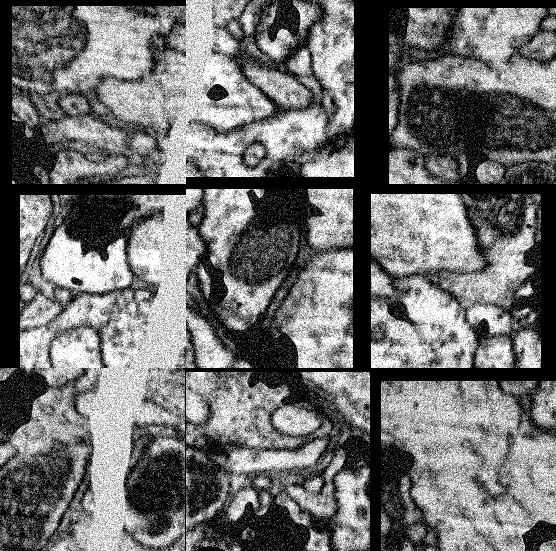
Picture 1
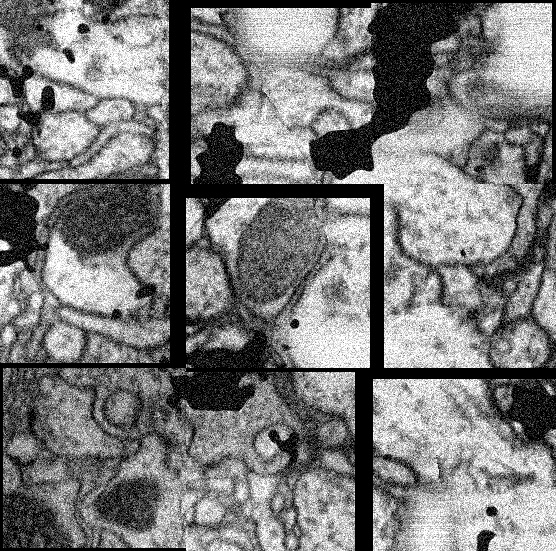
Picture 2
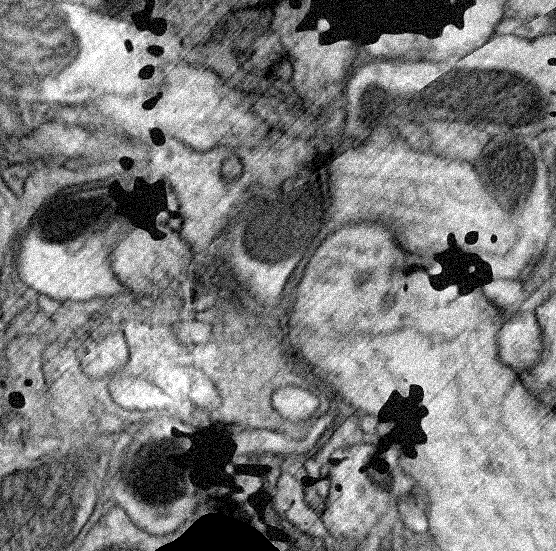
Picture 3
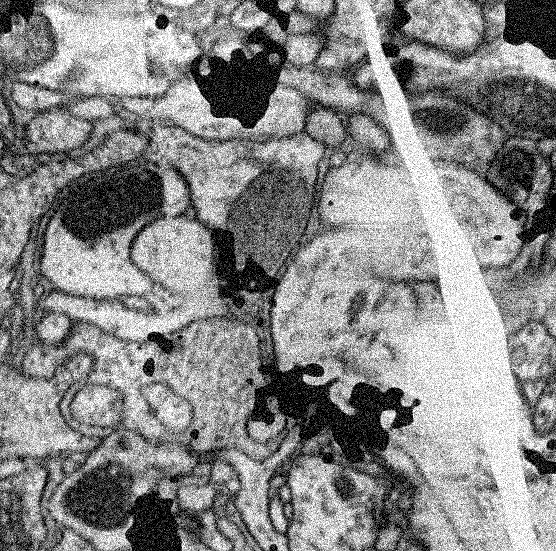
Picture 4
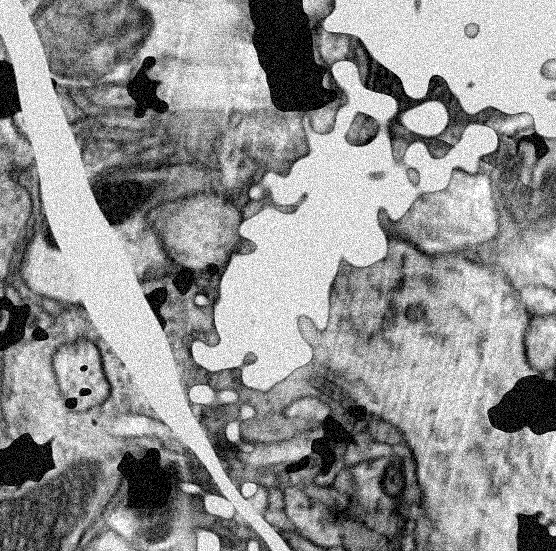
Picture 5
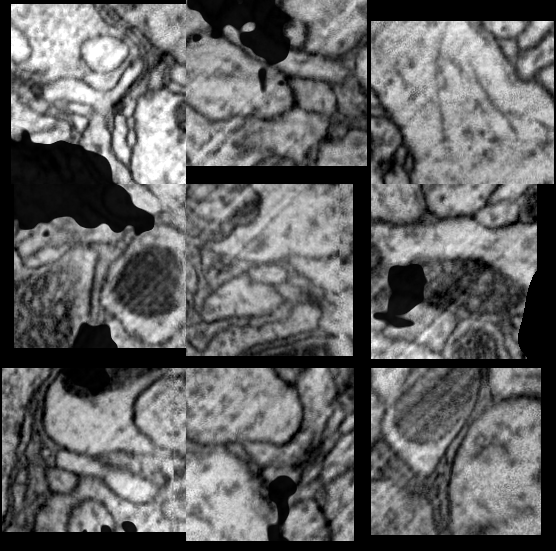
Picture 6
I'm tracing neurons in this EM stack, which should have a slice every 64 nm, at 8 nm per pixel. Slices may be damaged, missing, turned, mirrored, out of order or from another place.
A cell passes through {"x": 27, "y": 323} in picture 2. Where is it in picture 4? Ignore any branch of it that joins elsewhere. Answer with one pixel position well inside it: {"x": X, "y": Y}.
{"x": 132, "y": 327}

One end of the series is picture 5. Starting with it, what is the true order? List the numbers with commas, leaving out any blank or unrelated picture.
5, 1, 3, 6, 4, 2

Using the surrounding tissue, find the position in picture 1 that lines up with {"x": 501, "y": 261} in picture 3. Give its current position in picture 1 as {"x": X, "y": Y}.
{"x": 483, "y": 287}

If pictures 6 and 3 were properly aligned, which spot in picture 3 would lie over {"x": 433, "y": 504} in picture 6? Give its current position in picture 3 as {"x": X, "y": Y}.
{"x": 281, "y": 324}

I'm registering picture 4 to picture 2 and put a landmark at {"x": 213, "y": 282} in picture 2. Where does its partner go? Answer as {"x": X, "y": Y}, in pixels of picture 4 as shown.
{"x": 203, "y": 253}

